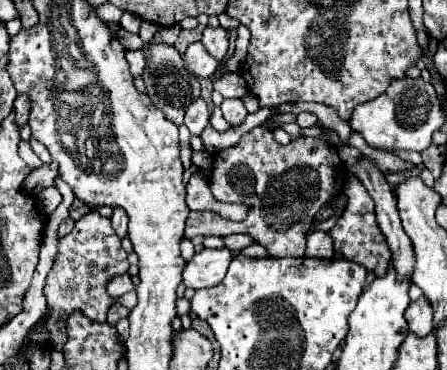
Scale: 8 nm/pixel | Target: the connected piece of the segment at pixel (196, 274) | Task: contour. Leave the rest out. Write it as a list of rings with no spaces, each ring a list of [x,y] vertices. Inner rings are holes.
[[[204,249],[202,253],[196,253],[184,267],[182,281],[186,287],[202,289],[202,287],[214,287],[218,285],[232,261],[232,251],[222,249]]]

